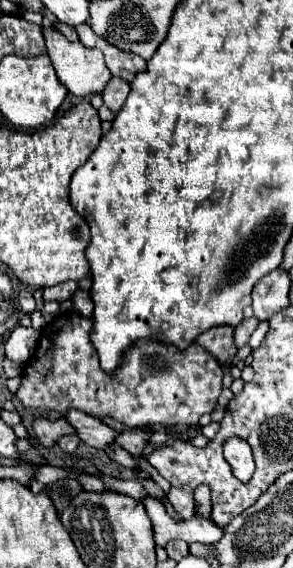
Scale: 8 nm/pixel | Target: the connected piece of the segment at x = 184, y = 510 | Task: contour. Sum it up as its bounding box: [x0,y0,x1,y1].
[167,488,195,518]

